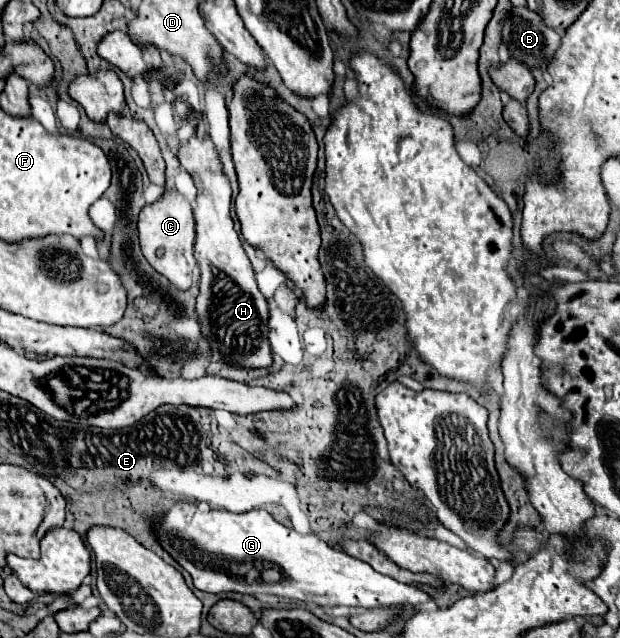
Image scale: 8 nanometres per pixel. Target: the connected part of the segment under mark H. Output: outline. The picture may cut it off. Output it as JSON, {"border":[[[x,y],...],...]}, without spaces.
{"border":[[[191,137],[179,153],[181,165],[193,175],[197,187],[197,241],[195,259],[201,273],[197,295],[197,319],[201,333],[209,339],[211,351],[221,355],[227,365],[265,369],[273,365],[269,345],[269,303],[259,291],[251,261],[239,241],[231,219],[231,187],[221,171],[213,141],[209,137]]]}

